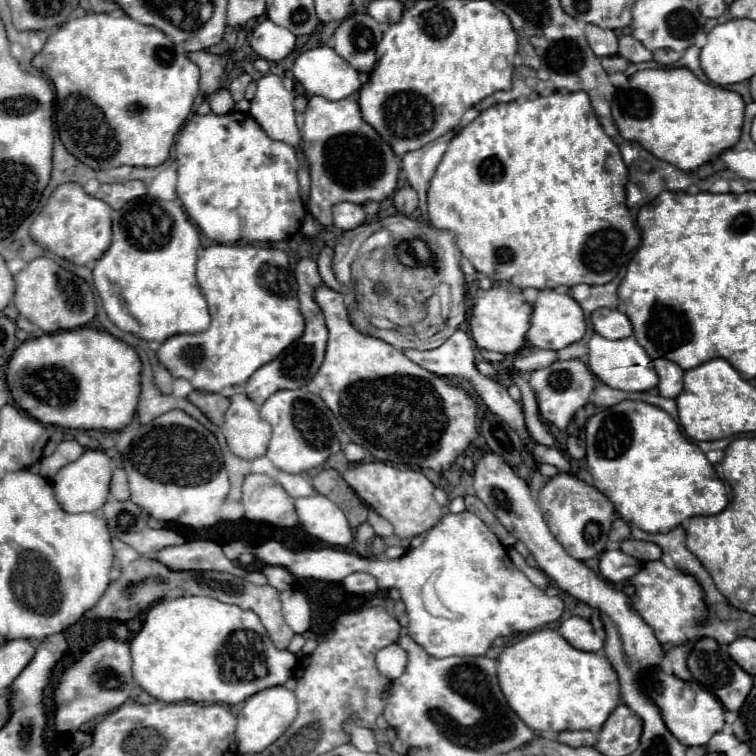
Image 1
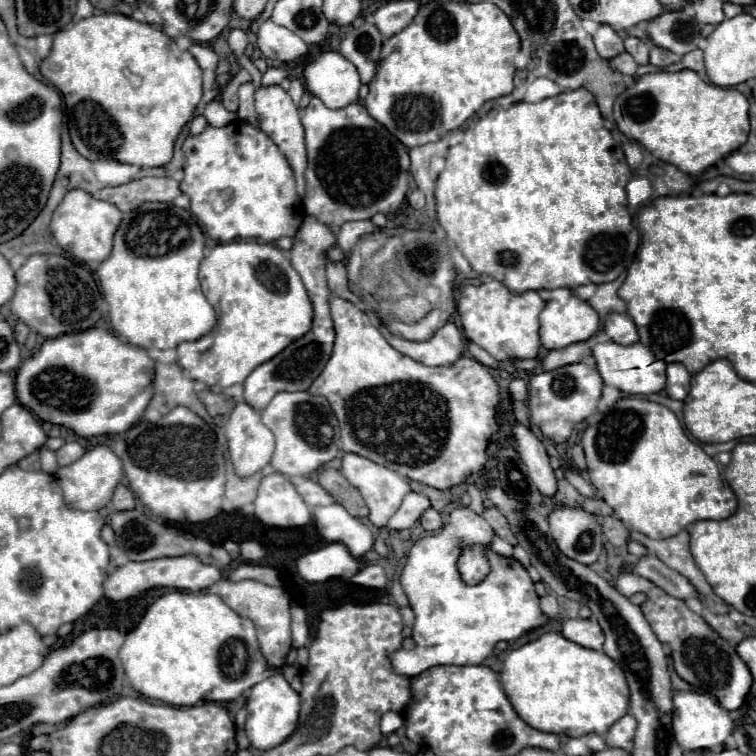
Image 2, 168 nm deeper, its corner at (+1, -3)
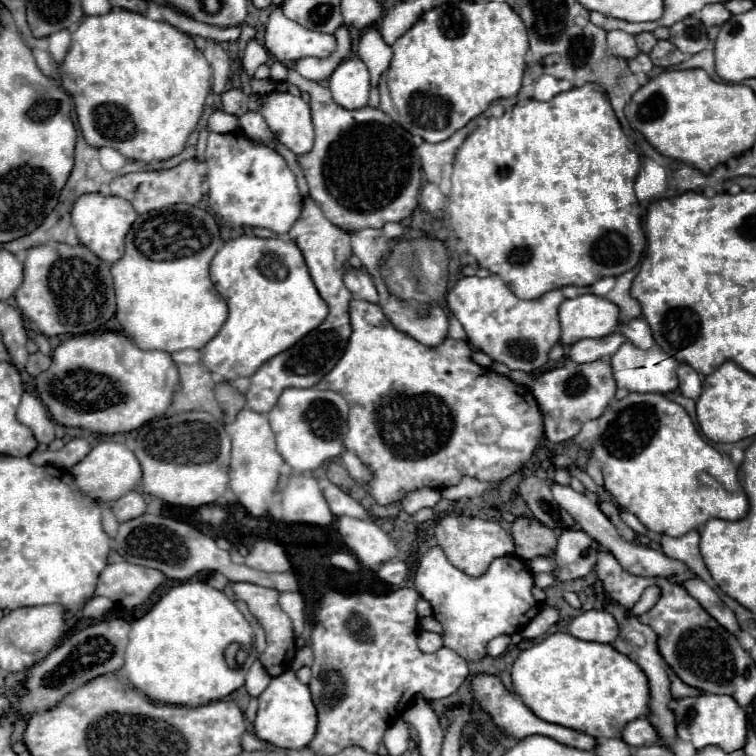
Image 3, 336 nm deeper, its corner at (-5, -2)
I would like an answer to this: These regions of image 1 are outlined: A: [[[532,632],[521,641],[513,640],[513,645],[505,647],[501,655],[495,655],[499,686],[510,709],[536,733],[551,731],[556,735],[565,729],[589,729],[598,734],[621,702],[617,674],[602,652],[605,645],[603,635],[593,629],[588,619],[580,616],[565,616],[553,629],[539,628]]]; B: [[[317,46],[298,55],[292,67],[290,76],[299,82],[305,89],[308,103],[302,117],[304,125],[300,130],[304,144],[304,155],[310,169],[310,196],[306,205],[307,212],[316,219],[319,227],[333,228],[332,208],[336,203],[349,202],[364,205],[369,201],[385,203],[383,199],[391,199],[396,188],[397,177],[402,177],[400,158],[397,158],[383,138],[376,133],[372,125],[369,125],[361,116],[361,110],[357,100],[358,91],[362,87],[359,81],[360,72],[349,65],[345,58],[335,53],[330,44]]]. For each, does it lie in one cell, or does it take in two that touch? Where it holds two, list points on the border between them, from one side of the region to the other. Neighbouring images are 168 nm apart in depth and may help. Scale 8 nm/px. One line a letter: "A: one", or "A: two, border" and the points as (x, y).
A: two, border (556, 627), (555, 629), (576, 648), (591, 652), (601, 652)
B: two, border (354, 97), (350, 96), (331, 100), (324, 96), (314, 95), (308, 98)

